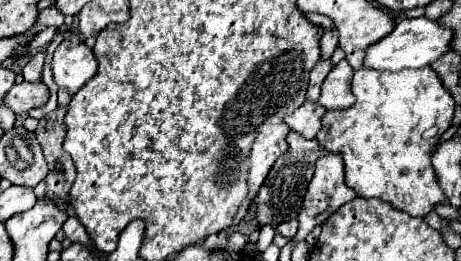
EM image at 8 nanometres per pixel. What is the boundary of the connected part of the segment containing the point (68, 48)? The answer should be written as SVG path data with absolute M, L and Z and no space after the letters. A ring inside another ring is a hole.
M69 35L61 41L53 55L53 79L59 87L67 87L75 95L95 73L97 59L79 35Z

